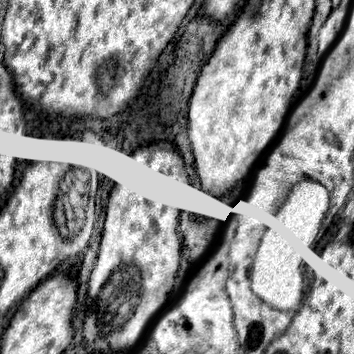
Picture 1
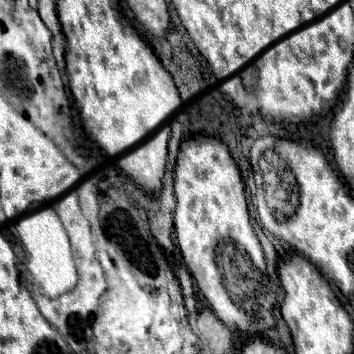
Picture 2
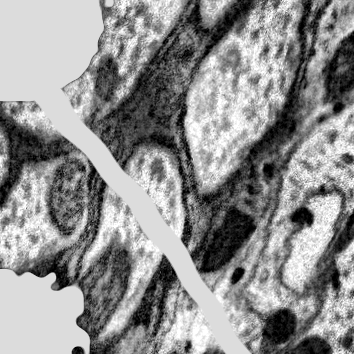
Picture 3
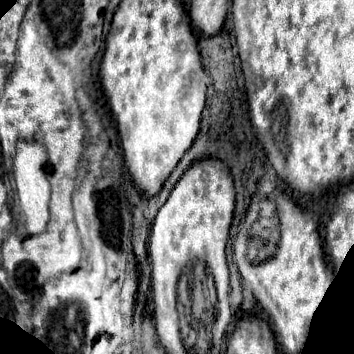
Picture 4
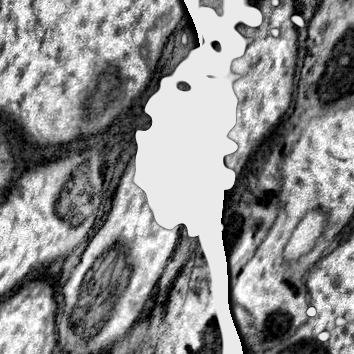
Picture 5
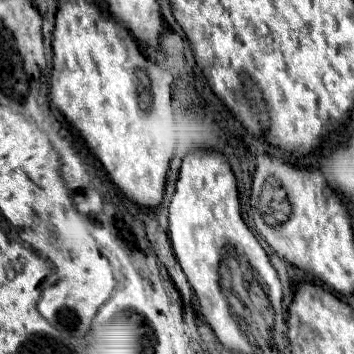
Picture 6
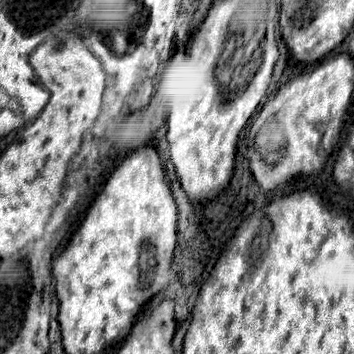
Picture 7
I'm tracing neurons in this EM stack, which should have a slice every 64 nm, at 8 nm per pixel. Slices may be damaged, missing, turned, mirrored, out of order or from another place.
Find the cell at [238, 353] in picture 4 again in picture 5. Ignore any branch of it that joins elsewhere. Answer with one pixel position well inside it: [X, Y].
[15, 343]

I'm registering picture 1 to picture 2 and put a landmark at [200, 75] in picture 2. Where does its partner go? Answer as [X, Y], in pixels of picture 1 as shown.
[172, 64]

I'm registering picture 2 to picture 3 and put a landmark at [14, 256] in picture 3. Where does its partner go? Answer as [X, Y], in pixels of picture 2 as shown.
[330, 247]

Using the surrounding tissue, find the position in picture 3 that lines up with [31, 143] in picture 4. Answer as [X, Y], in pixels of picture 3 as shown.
[327, 200]

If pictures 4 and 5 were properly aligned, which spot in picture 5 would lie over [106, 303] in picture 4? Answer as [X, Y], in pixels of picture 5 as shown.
[194, 318]

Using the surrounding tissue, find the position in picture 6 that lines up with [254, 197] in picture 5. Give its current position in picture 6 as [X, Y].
[99, 195]

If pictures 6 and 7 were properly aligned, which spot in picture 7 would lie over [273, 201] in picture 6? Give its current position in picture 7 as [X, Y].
[273, 148]

